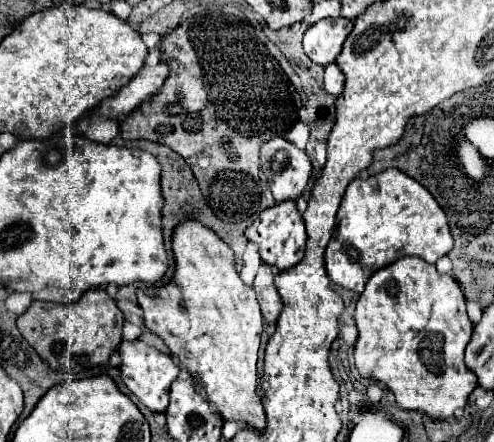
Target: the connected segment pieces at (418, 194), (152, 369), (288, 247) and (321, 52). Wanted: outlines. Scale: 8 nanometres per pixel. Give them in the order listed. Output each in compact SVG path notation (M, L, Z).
M398 169L356 177L344 193L336 219L336 233L326 249L326 271L332 283L356 293L364 291L372 273L400 257L416 255L428 263L436 263L454 245L440 205L418 181Z
M132 341L132 343L122 343L120 345L120 373L124 385L152 411L152 413L166 413L168 409L168 389L172 381L178 377L180 367L174 363L172 357L160 353L156 347L144 343L144 341Z
M284 201L282 205L274 205L258 215L258 219L246 229L248 241L254 241L258 245L258 253L262 257L262 263L276 267L278 271L286 271L294 265L298 265L304 257L304 243L306 243L306 231L302 215L296 209L294 201Z
M328 17L314 23L304 33L304 51L318 65L330 65L342 51L342 43L352 31L354 23L344 17Z

